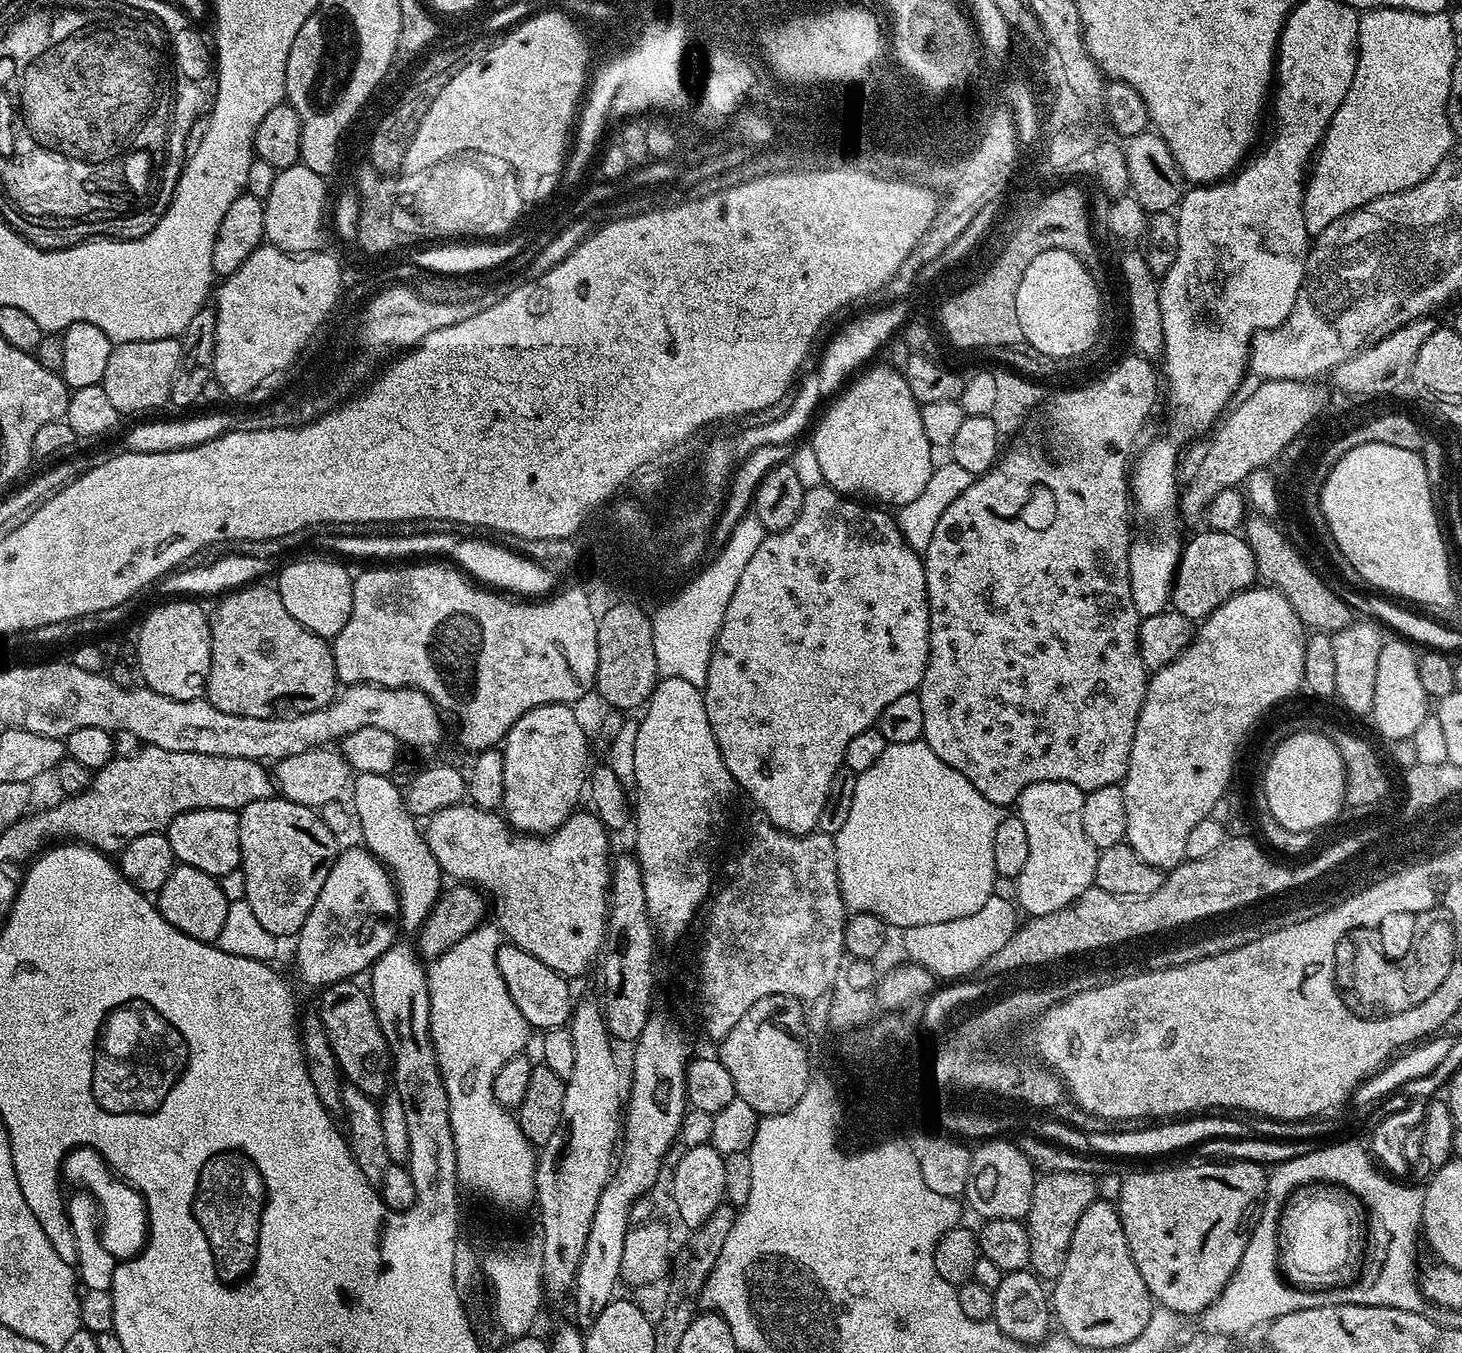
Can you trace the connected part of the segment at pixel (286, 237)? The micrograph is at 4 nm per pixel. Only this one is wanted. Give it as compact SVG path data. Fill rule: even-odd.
M297 163L289 168L282 168L277 171L274 178L274 187L264 201L264 234L267 243L282 249L283 252L303 254L317 251L321 247L320 235L324 232L324 203L329 203L330 192L325 177L314 174L302 163Z

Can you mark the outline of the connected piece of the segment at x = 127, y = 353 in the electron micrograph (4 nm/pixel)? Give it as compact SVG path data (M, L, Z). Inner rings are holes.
M170 338L143 340L142 342L126 342L115 345L110 354L110 362L106 362L106 374L103 378L104 389L114 405L114 410L121 414L128 412L152 412L155 408L167 405L170 401L170 390L174 382L174 374L180 369L180 341Z

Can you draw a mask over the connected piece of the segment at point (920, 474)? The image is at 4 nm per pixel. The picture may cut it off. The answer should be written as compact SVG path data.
M871 368L861 371L835 397L824 417L815 421L810 432L812 452L827 487L849 498L869 496L864 498L880 506L903 506L925 492L934 467L934 449L922 430L920 404L906 386L903 371Z

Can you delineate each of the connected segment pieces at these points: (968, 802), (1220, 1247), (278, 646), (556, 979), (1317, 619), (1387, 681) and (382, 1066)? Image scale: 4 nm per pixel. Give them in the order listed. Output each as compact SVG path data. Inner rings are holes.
M923 739L914 742L898 742L888 744L886 750L870 766L870 770L859 773L854 786L854 803L852 803L850 814L846 817L846 823L842 830L838 830L834 837L836 842L836 865L838 866L838 882L840 893L844 899L845 909L849 913L869 912L875 916L881 916L887 925L908 928L912 926L933 925L938 922L952 922L954 919L966 918L976 911L981 910L986 902L994 894L992 888L998 884L998 877L994 870L994 830L998 830L998 822L1006 815L1005 809L999 804L991 804L954 766L946 766L934 750L925 744Z
M1229 1160L1227 1162L1195 1162L1196 1164L1184 1164L1181 1168L1156 1168L1153 1172L1132 1172L1124 1176L1118 1211L1122 1230L1126 1234L1126 1242L1130 1246L1130 1254L1134 1258L1134 1266L1138 1266L1138 1274L1142 1274L1142 1282L1150 1290L1153 1301L1159 1307L1166 1308L1183 1316L1190 1316L1194 1312L1203 1314L1210 1305L1220 1297L1224 1288L1230 1282L1232 1275L1238 1270L1242 1262L1242 1254L1246 1254L1246 1246L1252 1237L1252 1230L1256 1227L1256 1221L1260 1219L1260 1210L1264 1206L1266 1190L1268 1189L1268 1172L1265 1165L1255 1164L1249 1160Z
M263 583L230 591L220 605L210 612L210 638L212 657L206 699L226 714L238 714L246 718L274 718L297 716L322 710L338 695L338 681L332 645L327 639L314 634L302 622L298 622L282 606L282 598L275 587L263 588Z
M511 942L501 944L496 957L502 980L506 982L514 1004L518 1006L518 1010L522 1010L522 1018L526 1018L529 1029L562 1028L571 1021L574 995L572 996L572 988L568 985L571 984L569 977L555 972L550 966L546 966L546 962L540 962L538 958L534 958L534 954L526 954Z
M1252 514L1242 525L1242 535L1248 541L1254 554L1256 571L1261 581L1277 588L1294 606L1305 629L1335 634L1348 627L1354 620L1354 608L1348 600L1344 601L1326 581L1321 573L1311 567L1309 561L1291 544L1284 540L1275 519ZM1353 614L1353 616L1352 616Z
M1403 638L1385 639L1382 654L1378 654L1378 675L1374 682L1374 706L1370 720L1389 742L1406 740L1418 730L1422 718L1430 714L1430 697L1422 690L1418 678L1418 652L1408 640Z
M339 980L336 984L327 985L319 996L318 1015L322 1026L326 1026L326 1038L330 1038L334 1058L338 1058L340 1063L340 1075L347 1083L362 1090L362 1094L380 1098L390 1088L393 1067L387 1038L379 1025L372 997L352 980Z

